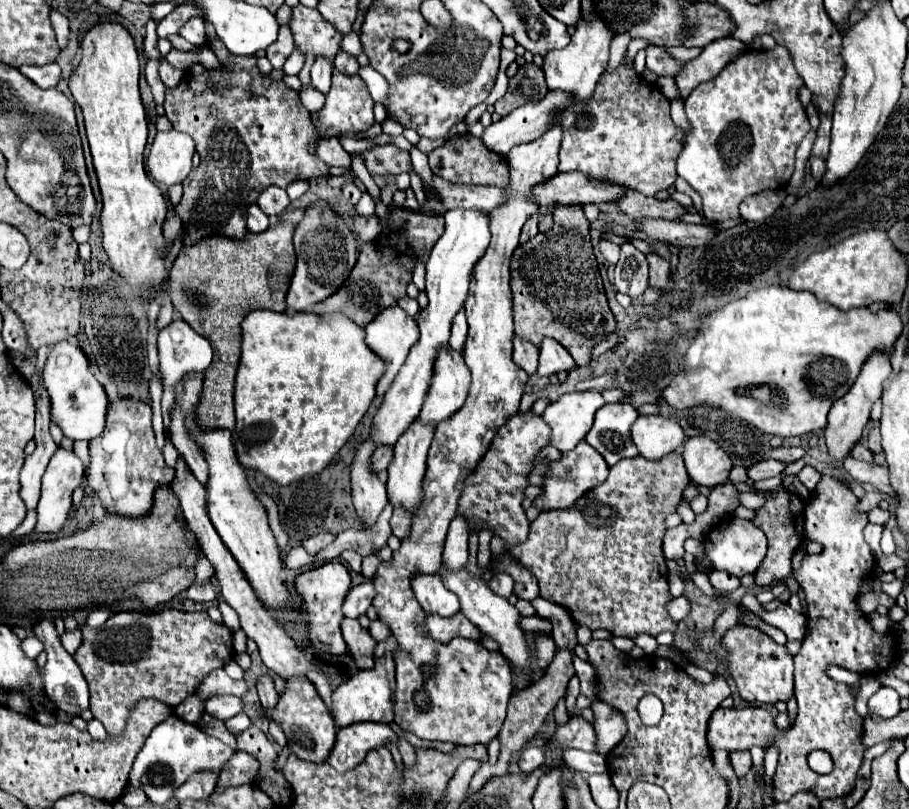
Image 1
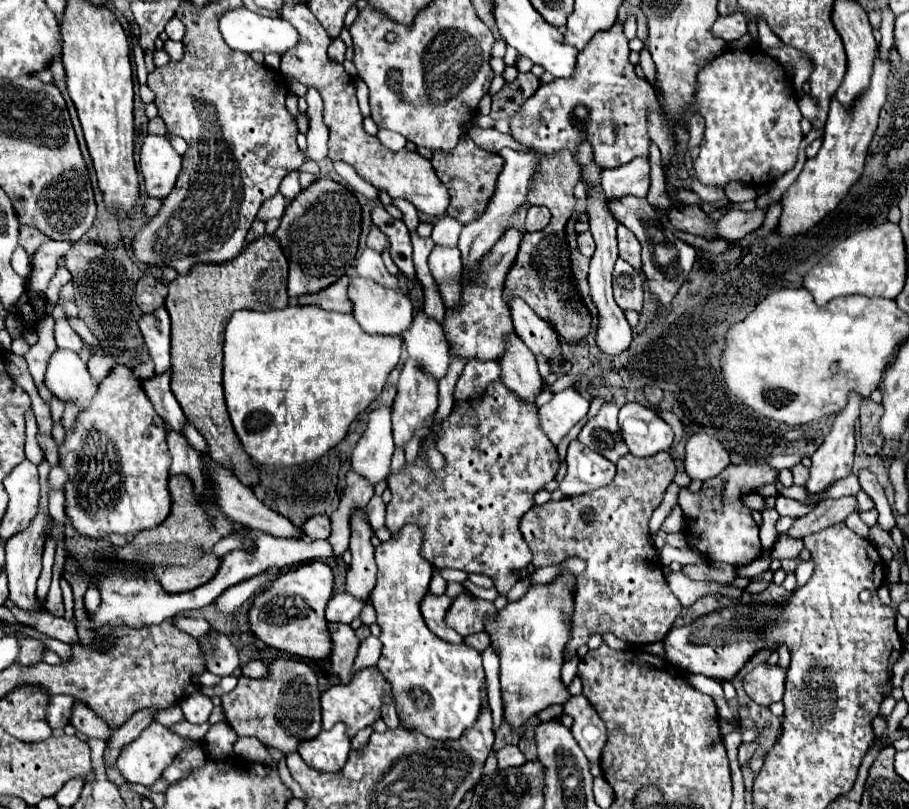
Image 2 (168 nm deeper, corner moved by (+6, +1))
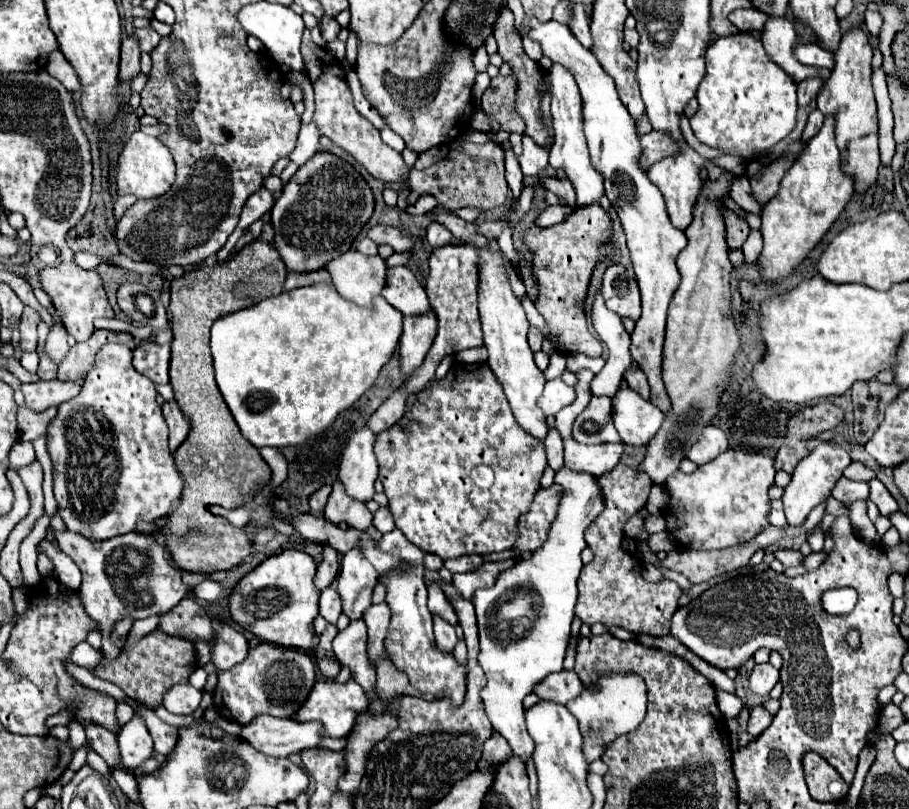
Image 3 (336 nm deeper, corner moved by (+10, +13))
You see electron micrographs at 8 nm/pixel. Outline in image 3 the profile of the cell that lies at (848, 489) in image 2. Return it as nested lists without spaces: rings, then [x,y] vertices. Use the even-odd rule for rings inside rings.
[[[852,462],[852,464],[844,470],[844,476],[846,476],[846,478],[852,478],[852,480],[864,480],[864,482],[870,482],[872,478],[876,478],[874,472],[872,472],[868,466],[860,464],[860,462]]]

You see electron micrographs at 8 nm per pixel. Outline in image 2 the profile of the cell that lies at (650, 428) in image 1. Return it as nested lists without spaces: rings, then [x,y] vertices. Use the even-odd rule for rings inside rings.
[[[630,402],[620,408],[620,432],[630,452],[638,458],[668,450],[674,440],[672,428],[652,410]]]

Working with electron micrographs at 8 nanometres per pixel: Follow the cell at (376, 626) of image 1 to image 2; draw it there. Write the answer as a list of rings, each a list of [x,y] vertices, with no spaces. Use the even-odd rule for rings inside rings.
[[[368,636],[360,644],[360,652],[358,652],[356,662],[354,662],[354,672],[362,670],[362,668],[368,668],[368,666],[374,666],[378,662],[380,650],[382,650],[382,642],[376,636]]]

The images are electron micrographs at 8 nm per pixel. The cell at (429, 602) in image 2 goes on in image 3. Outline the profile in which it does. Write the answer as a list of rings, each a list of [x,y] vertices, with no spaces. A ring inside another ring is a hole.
[[[434,616],[434,638],[436,638],[438,650],[444,650],[446,654],[454,652],[454,646],[458,642],[456,632],[454,632],[454,628],[448,622],[444,622],[438,616]]]

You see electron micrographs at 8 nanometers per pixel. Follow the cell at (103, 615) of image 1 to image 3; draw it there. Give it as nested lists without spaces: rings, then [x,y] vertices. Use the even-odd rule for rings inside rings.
[[[42,540],[38,544],[38,552],[46,554],[52,564],[54,564],[54,570],[56,570],[56,576],[60,578],[60,582],[72,590],[78,590],[80,588],[80,568],[66,556],[62,554],[50,540]]]

